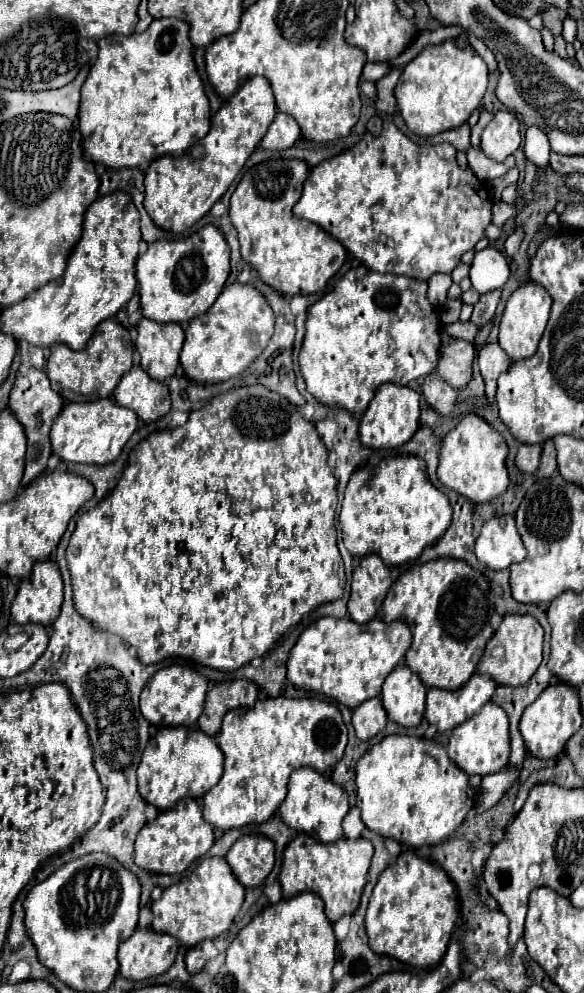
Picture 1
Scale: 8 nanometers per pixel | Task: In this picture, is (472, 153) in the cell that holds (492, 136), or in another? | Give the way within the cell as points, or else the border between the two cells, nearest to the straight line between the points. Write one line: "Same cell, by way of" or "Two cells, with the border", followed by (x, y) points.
Two cells, with the border (479, 147), (482, 148), (482, 152), (484, 152), (484, 154), (486, 154), (488, 158), (498, 162), (503, 162), (508, 156), (513, 155)

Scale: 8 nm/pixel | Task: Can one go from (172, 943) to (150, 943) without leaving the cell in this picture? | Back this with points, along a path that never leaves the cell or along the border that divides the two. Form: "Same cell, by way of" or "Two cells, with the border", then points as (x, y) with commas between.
Same cell, by way of (164, 945), (158, 949)

